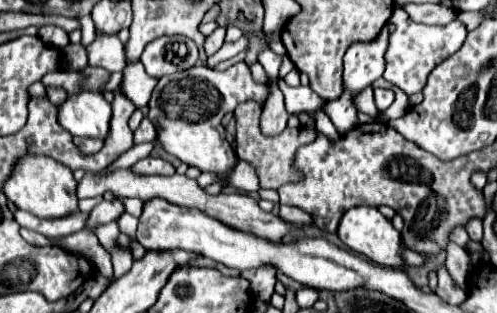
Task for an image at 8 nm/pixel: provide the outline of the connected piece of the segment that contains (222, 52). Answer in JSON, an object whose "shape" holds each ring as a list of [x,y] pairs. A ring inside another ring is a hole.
{"shape":[[[243,35],[239,41],[235,41],[235,43],[225,43],[217,53],[213,53],[209,59],[207,59],[207,65],[209,67],[215,67],[219,61],[223,61],[223,59],[229,59],[229,57],[233,57],[233,55],[237,55],[237,53],[241,53],[247,45],[249,45],[249,35]]]}

